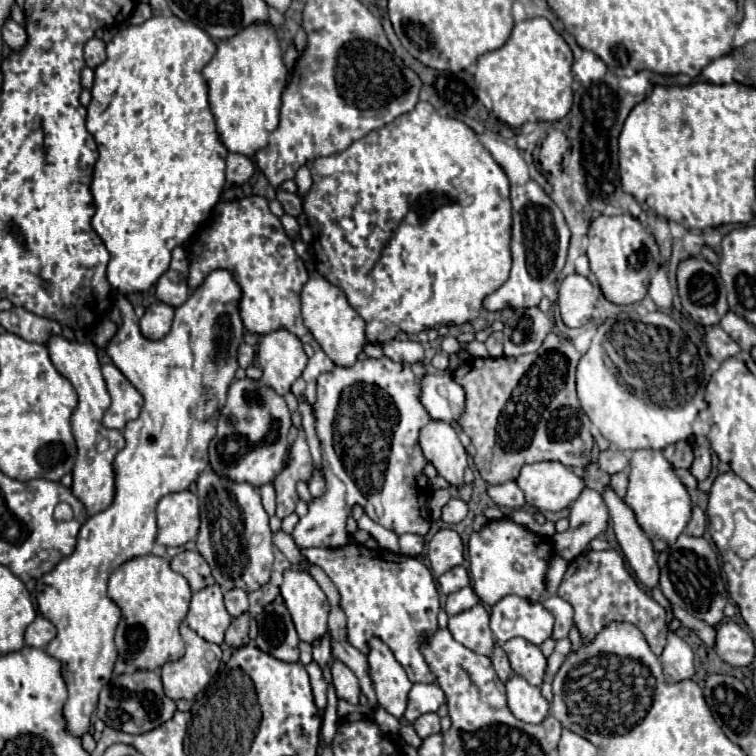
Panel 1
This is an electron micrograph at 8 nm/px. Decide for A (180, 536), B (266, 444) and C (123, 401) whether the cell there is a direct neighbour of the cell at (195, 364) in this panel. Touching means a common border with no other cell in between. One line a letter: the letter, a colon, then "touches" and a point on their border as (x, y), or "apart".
A: touches (156, 506)
B: touches (210, 442)
C: touches (133, 386)

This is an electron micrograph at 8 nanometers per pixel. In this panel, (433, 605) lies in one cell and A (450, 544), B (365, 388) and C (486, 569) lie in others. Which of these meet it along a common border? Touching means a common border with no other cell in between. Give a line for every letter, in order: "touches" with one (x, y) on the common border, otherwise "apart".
A: touches (431, 571)
B: touches (324, 546)
C: apart

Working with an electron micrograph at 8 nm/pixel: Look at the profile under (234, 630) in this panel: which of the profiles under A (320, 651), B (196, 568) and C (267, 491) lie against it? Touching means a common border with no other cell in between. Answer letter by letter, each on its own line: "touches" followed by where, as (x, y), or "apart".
A: apart
B: apart
C: apart

